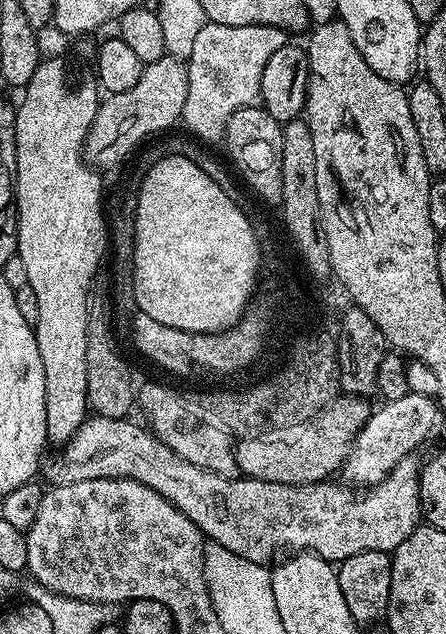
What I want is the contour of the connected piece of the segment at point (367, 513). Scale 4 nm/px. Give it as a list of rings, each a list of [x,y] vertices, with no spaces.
[[[86,418],[85,424],[75,433],[75,437],[64,444],[61,460],[57,463],[58,484],[87,483],[106,479],[134,479],[159,493],[167,501],[171,501],[190,521],[197,526],[201,534],[211,543],[223,545],[223,549],[231,549],[239,557],[252,563],[268,564],[269,558],[276,551],[300,553],[312,551],[314,555],[323,557],[328,563],[340,565],[347,557],[355,557],[355,553],[364,551],[393,552],[400,543],[407,541],[412,531],[417,530],[422,522],[421,502],[419,501],[419,463],[410,457],[399,461],[399,465],[382,482],[376,493],[362,503],[349,503],[349,495],[340,491],[333,481],[304,483],[302,487],[294,487],[288,483],[268,483],[262,479],[248,477],[230,477],[214,471],[203,469],[199,465],[191,465],[179,457],[167,445],[163,445],[153,434],[140,423],[132,423],[132,418],[102,419]]]

